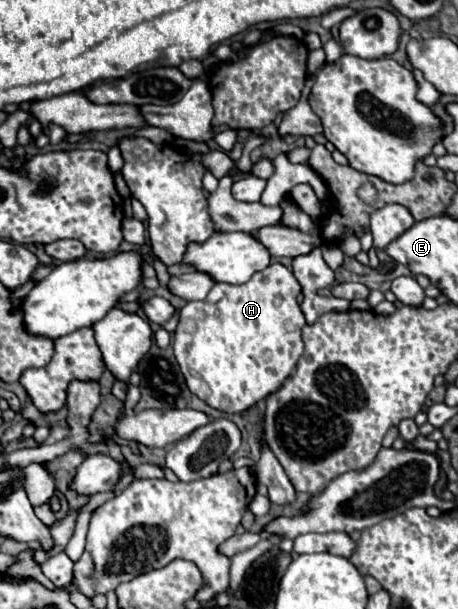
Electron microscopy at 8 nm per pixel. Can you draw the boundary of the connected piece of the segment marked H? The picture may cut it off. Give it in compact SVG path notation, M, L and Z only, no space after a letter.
M271 264L269 268L257 272L247 284L215 284L205 300L187 302L181 308L173 350L189 390L211 408L227 414L245 412L259 400L277 392L277 388L281 388L281 384L291 376L303 352L301 328L305 316L297 302L299 292L301 286L293 272L281 264Z

